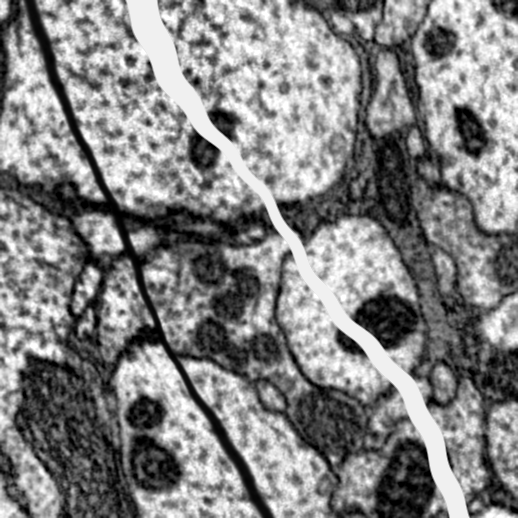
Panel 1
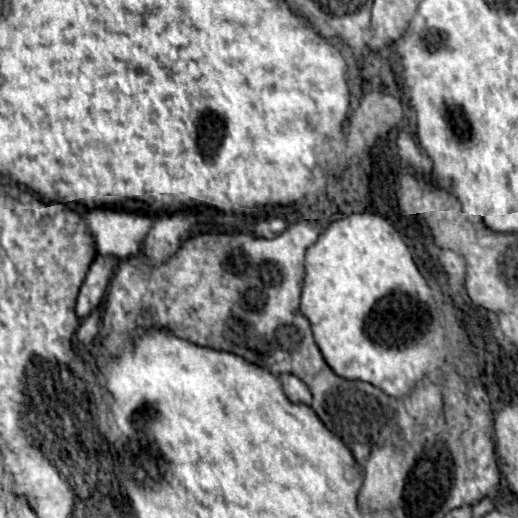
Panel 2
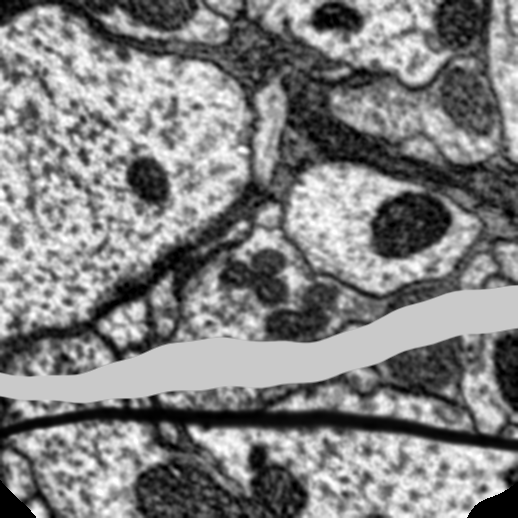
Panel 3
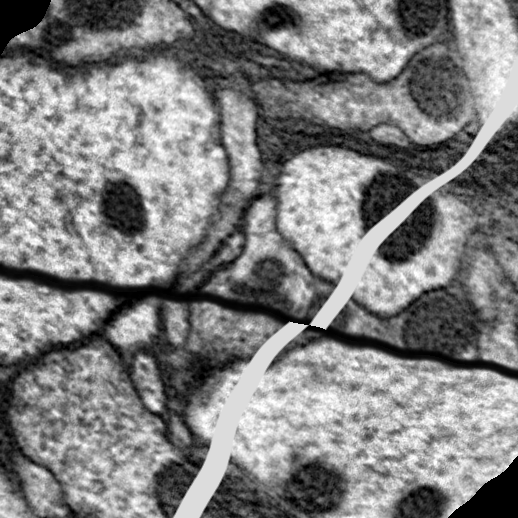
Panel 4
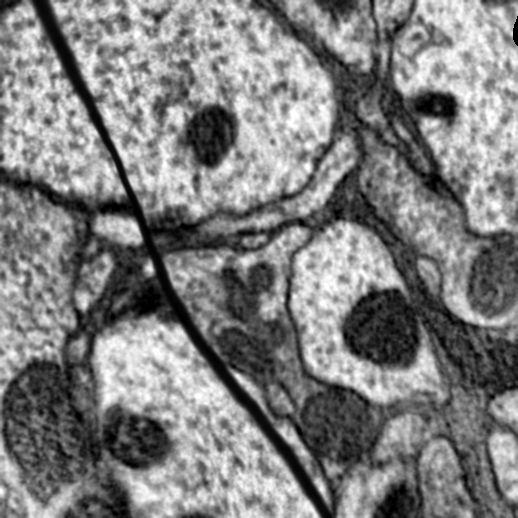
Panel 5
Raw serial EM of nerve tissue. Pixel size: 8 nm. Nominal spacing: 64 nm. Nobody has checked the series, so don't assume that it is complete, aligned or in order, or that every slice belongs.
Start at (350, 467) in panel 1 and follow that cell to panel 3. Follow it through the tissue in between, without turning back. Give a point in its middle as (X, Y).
(511, 380)

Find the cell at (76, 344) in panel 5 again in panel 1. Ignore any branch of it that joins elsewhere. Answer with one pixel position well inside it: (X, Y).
(86, 326)

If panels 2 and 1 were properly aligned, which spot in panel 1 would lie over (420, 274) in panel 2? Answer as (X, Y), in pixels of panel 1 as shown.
(410, 274)

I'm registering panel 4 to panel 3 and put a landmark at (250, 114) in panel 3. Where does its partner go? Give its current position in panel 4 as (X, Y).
(217, 110)

